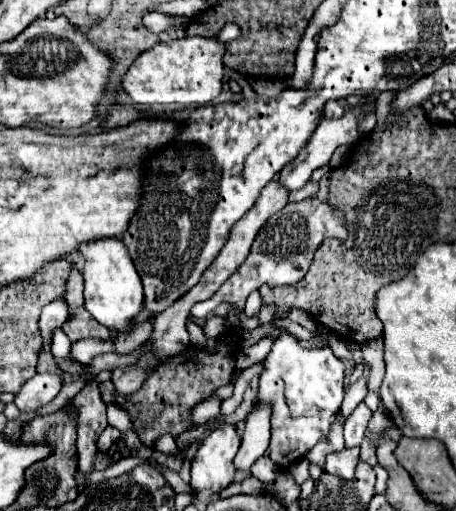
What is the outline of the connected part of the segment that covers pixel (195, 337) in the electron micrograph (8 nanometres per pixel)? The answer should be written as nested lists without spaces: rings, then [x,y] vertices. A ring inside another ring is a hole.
[[[188,320],[188,332],[190,332],[190,342],[194,344],[194,346],[198,346],[198,344],[204,344],[208,338],[204,336],[204,332],[202,332],[202,328],[200,326],[196,326],[192,320]]]

